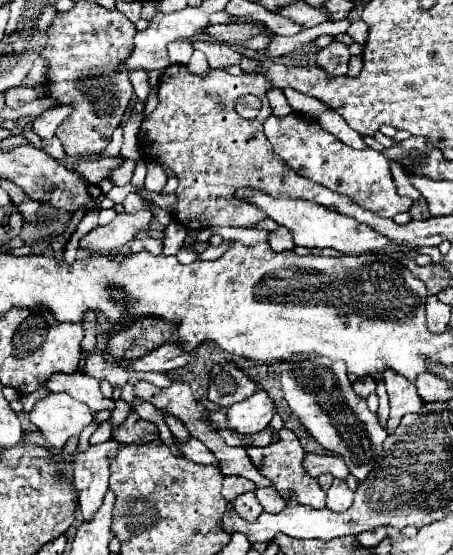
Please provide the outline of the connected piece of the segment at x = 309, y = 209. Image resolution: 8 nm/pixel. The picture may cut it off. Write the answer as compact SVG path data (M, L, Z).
M238 188L234 194L238 200L244 200L248 204L258 206L270 220L274 220L278 226L286 226L294 234L296 246L304 248L334 248L340 254L364 254L372 250L380 250L390 244L386 236L380 236L374 232L370 226L356 222L350 216L342 216L322 204L316 204L312 200L302 200L302 198L272 198L260 190L254 188Z

